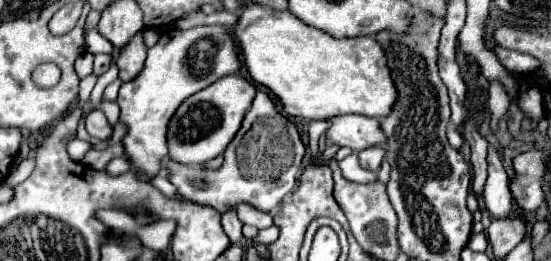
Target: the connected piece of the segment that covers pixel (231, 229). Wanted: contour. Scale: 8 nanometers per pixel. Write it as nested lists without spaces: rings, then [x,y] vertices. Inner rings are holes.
[[[229,208],[225,214],[221,214],[221,226],[223,226],[223,230],[225,230],[225,234],[229,236],[229,240],[231,242],[239,242],[241,240],[241,222],[239,222],[239,218],[237,218],[237,212],[233,210],[233,208]]]

